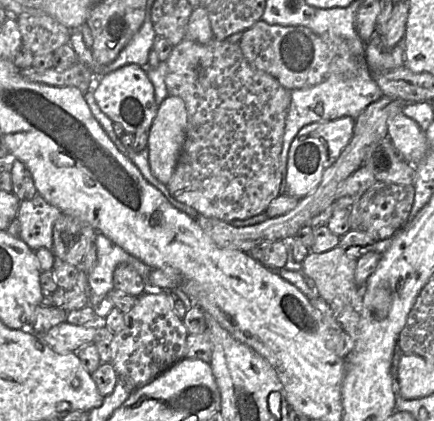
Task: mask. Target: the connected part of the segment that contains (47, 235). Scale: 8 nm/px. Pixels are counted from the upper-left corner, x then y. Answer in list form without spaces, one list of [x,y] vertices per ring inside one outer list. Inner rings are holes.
[[[39,194],[30,200],[21,201],[17,215],[20,224],[19,238],[33,251],[39,248],[53,249],[53,227],[61,215],[62,212],[58,208],[50,205]]]

